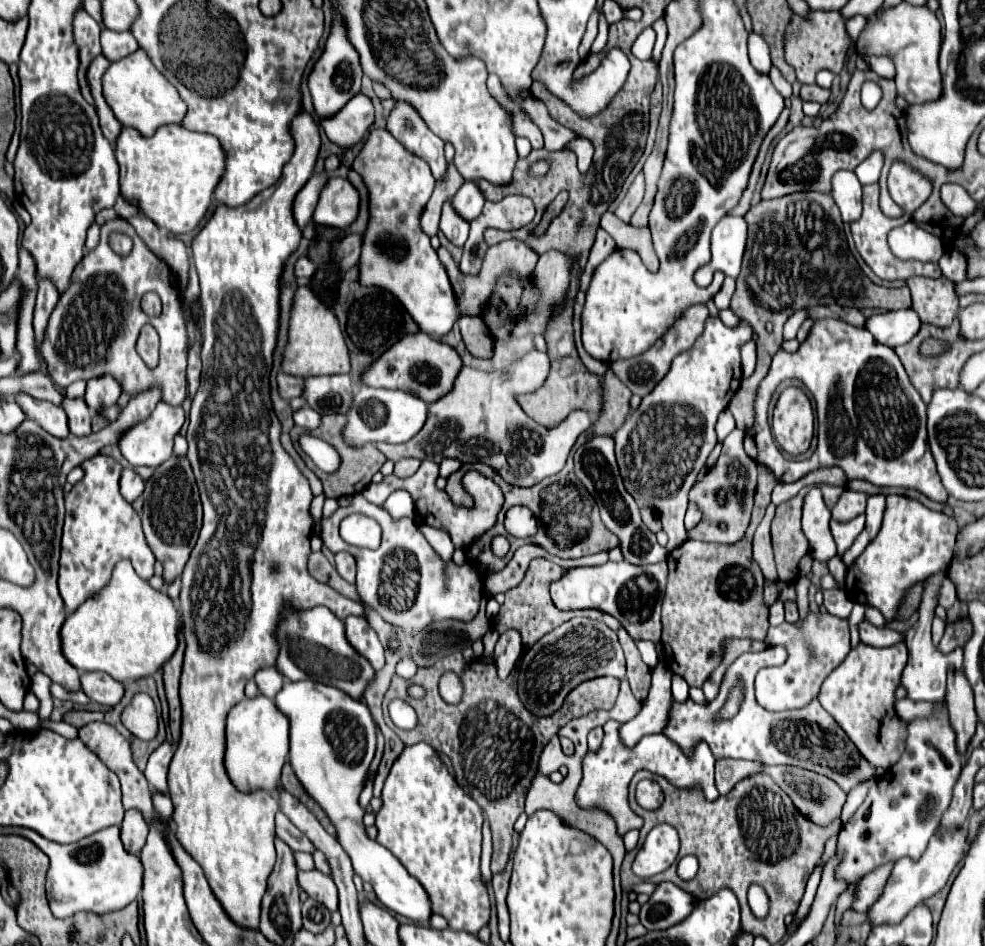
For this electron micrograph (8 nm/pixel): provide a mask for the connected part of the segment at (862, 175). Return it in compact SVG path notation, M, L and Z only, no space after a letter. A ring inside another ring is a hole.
M872 152L862 164L860 168L854 170L854 174L858 176L858 180L862 184L870 184L870 182L878 182L880 170L884 166L884 154L882 152Z

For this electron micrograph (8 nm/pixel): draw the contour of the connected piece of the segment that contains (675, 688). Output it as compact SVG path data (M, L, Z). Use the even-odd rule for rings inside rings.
M674 676L674 678L672 678L672 698L674 698L676 702L684 702L684 700L688 698L688 684L686 684L686 680L680 678L680 676Z

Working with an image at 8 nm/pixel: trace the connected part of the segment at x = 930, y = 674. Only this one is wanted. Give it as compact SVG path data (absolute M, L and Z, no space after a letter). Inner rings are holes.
M946 570L940 572L938 576L928 578L928 584L926 584L926 590L922 594L920 608L918 608L920 618L910 630L902 632L904 640L906 640L906 646L908 646L910 658L906 662L906 668L902 670L900 682L906 688L906 698L910 698L914 702L940 702L940 700L944 700L948 666L962 668L962 648L956 648L950 654L942 654L930 640L930 624L932 624L932 618L934 618L934 606L936 606L936 596L938 596L938 586L940 586L938 580L942 580L942 576L946 576Z

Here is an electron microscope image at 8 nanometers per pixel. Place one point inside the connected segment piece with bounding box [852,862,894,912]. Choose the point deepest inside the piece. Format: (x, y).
(871, 887)

